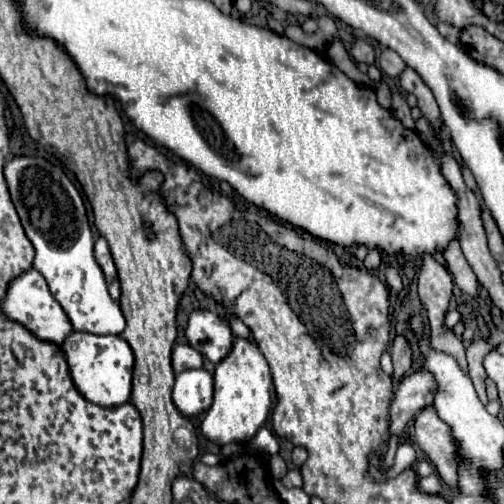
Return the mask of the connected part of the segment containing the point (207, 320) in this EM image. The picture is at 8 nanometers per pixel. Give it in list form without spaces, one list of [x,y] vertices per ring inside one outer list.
[[[193,310],[187,318],[185,338],[191,348],[199,350],[213,364],[223,360],[233,344],[233,332],[219,312]]]

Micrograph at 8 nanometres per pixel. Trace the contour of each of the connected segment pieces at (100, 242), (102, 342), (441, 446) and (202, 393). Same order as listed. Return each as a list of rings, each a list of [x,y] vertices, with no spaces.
[[[97,238],[97,242],[95,242],[95,258],[97,258],[97,262],[99,262],[99,266],[101,266],[103,274],[105,274],[111,298],[119,300],[119,296],[121,296],[119,278],[117,278],[117,270],[115,270],[115,264],[113,264],[113,258],[111,258],[111,252],[109,252],[109,246],[107,246],[105,238]]]
[[[71,332],[61,344],[69,364],[71,378],[77,390],[93,404],[111,408],[125,404],[131,398],[131,376],[133,376],[133,350],[121,336],[95,336],[87,332]]]
[[[433,406],[423,408],[415,416],[415,440],[427,458],[435,464],[439,476],[453,490],[457,488],[457,446],[449,426],[439,420]]]
[[[183,370],[175,378],[173,386],[173,404],[183,416],[197,416],[211,406],[213,400],[213,376],[199,370]]]

